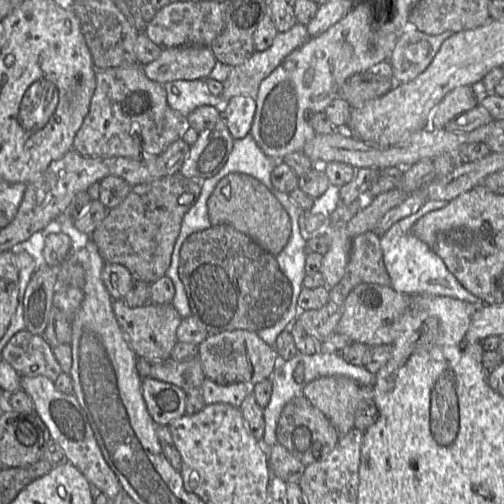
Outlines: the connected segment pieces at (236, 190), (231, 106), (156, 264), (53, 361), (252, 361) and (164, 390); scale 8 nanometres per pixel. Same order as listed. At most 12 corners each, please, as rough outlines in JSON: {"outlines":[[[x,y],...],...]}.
{"outlines":[[[230,173],[208,198],[233,226],[275,257],[290,217],[261,181]],[[235,96],[221,108],[234,140],[251,133],[256,99]],[[201,181],[131,186],[89,235],[106,263],[166,275]],[[12,336],[1,360],[55,382],[62,368],[45,337]],[[256,332],[209,335],[197,354],[219,385],[270,380],[278,353]],[[154,378],[142,395],[155,423],[168,426],[186,414],[187,394]]]}

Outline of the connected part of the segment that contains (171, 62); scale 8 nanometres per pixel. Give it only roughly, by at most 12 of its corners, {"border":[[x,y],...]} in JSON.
{"border":[[209,47],[162,49],[143,68],[163,85],[207,79],[215,63]]}

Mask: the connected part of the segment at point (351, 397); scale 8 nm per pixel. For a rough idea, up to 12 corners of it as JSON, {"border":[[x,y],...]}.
{"border":[[344,376],[321,377],[302,394],[335,427],[354,428],[373,389]]}

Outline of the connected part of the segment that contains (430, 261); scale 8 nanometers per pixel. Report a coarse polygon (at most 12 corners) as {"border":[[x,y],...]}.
{"border":[[427,200],[380,235],[391,287],[483,303],[411,227],[448,205]]}

